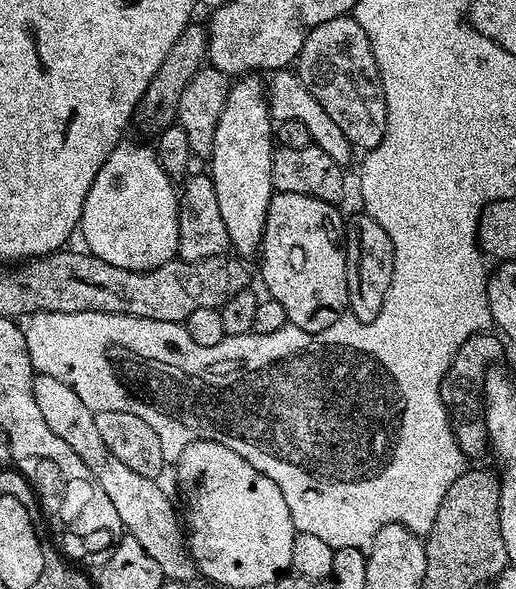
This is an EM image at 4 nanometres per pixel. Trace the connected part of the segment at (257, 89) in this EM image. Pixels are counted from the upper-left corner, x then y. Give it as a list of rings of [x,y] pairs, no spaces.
[[[246,74],[231,83],[220,122],[216,122],[214,149],[208,157],[208,175],[216,186],[216,202],[220,205],[224,226],[228,226],[233,255],[239,258],[259,255],[270,197],[275,193],[272,158],[276,128],[270,115],[268,88],[262,78],[258,74]]]

